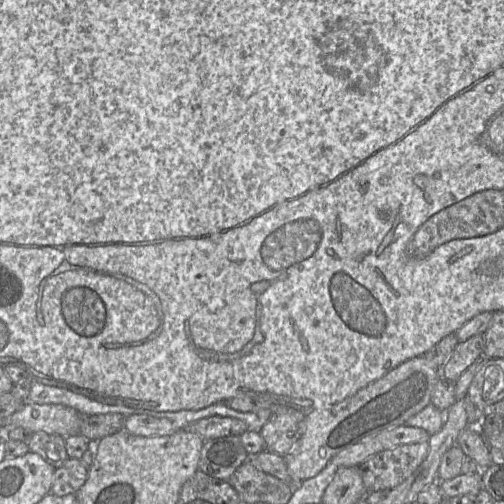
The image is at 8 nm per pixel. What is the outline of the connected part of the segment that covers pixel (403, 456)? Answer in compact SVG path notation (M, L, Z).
M428 442L406 444L376 453L358 465L367 492L390 491L413 475L426 459Z

